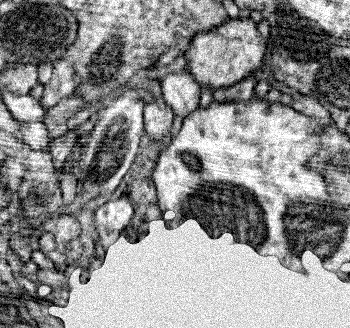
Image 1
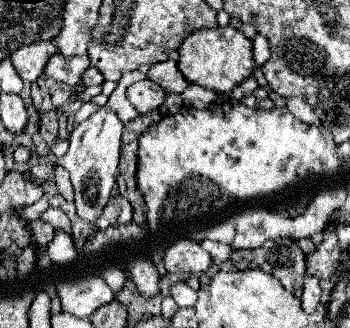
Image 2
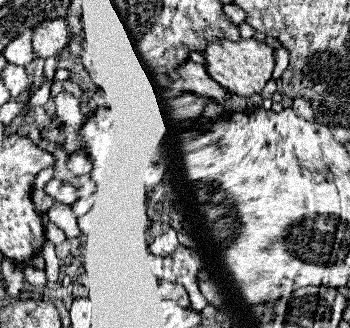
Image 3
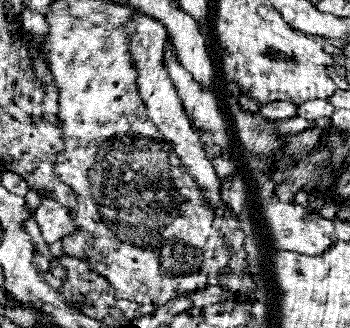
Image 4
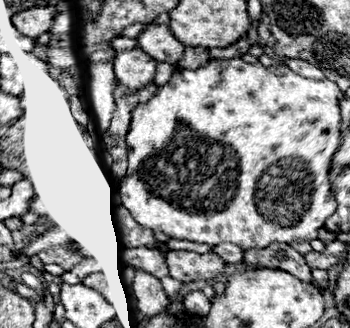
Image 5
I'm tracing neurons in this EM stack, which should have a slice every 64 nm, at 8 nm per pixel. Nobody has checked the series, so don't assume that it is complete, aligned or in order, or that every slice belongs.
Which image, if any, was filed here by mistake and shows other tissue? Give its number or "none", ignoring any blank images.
4

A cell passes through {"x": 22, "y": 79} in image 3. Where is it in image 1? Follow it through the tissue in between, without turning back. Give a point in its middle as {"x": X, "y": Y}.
{"x": 35, "y": 135}

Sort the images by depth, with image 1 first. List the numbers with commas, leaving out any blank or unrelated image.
1, 5, 2, 3

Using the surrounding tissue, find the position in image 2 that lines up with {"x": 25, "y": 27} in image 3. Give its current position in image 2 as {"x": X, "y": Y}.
{"x": 9, "y": 45}

